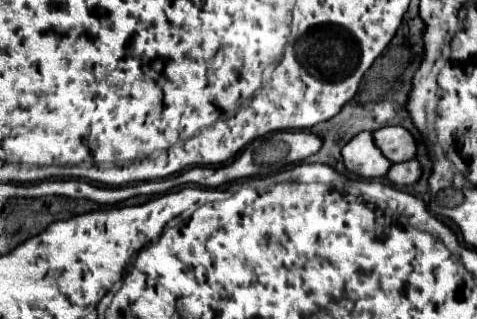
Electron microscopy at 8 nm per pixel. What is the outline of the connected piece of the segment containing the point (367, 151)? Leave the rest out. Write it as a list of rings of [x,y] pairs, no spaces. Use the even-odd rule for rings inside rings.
[[[360,132],[344,148],[342,158],[348,170],[364,178],[382,178],[388,174],[392,162],[376,146],[372,132]]]

